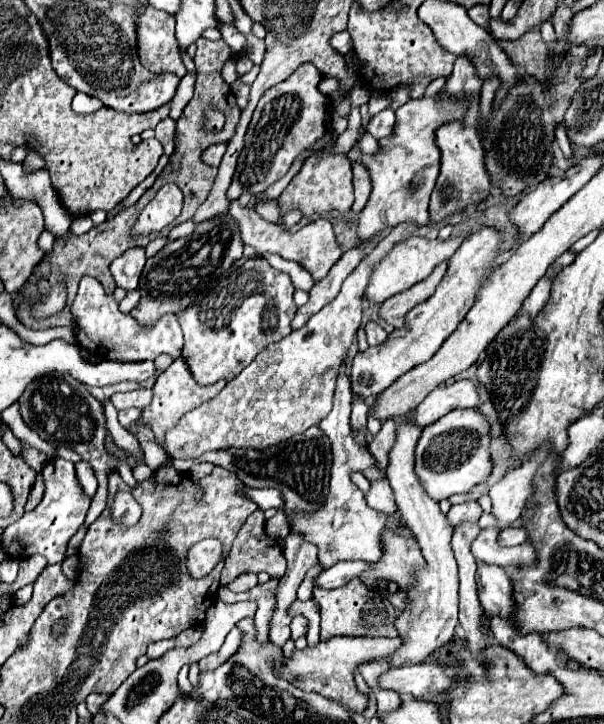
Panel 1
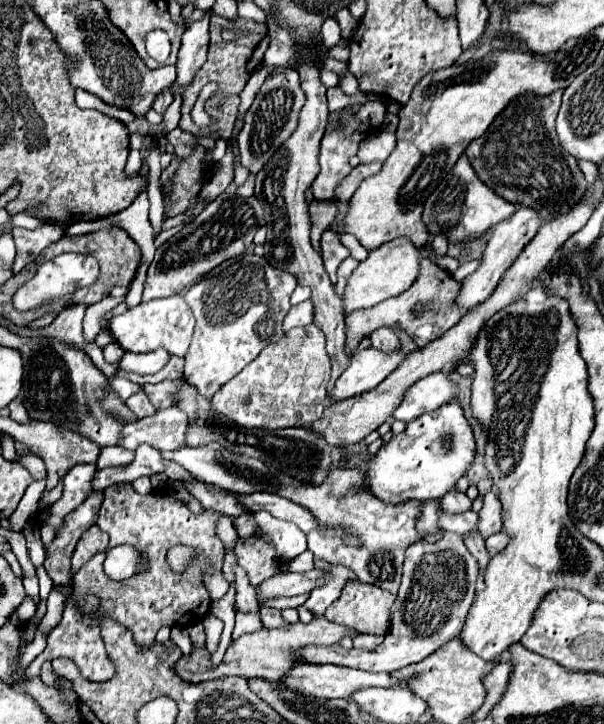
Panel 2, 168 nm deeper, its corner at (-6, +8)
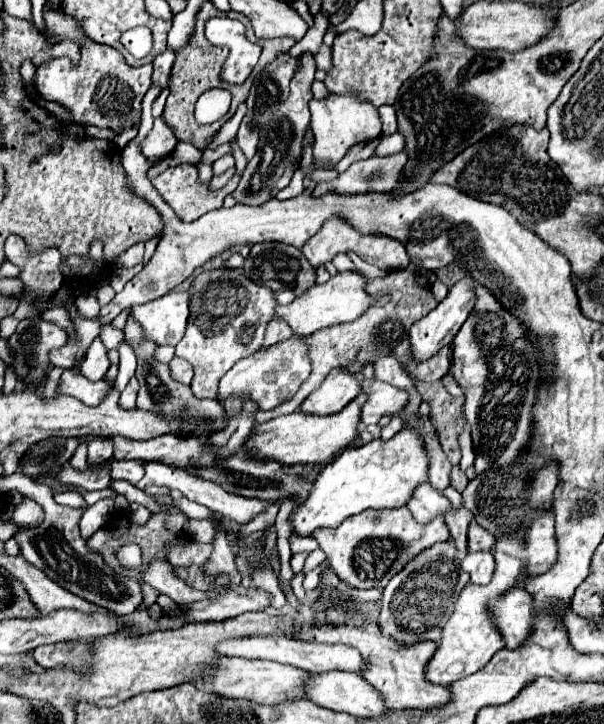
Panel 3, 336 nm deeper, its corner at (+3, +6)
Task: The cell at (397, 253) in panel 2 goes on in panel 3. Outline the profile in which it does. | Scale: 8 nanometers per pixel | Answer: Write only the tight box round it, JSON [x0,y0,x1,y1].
[274,272,374,336]

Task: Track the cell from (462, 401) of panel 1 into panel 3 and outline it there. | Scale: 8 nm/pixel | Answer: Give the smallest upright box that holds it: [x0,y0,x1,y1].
[360,378,408,424]

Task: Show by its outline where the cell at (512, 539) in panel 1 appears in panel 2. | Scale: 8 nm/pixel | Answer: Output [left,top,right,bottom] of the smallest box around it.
[485,532,509,556]

